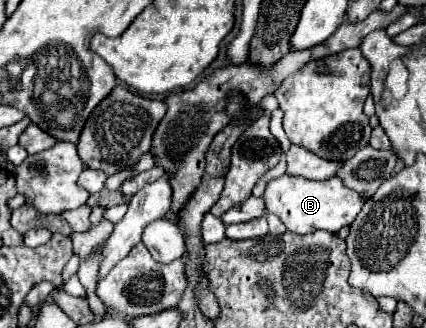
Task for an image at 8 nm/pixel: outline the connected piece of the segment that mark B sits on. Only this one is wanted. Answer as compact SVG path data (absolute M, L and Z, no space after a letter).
M279 176L267 182L263 200L265 212L275 214L293 234L309 234L311 230L337 232L355 220L365 202L355 192L349 192L349 188L345 188L341 180L337 180L337 176L327 180L301 180L297 176Z

